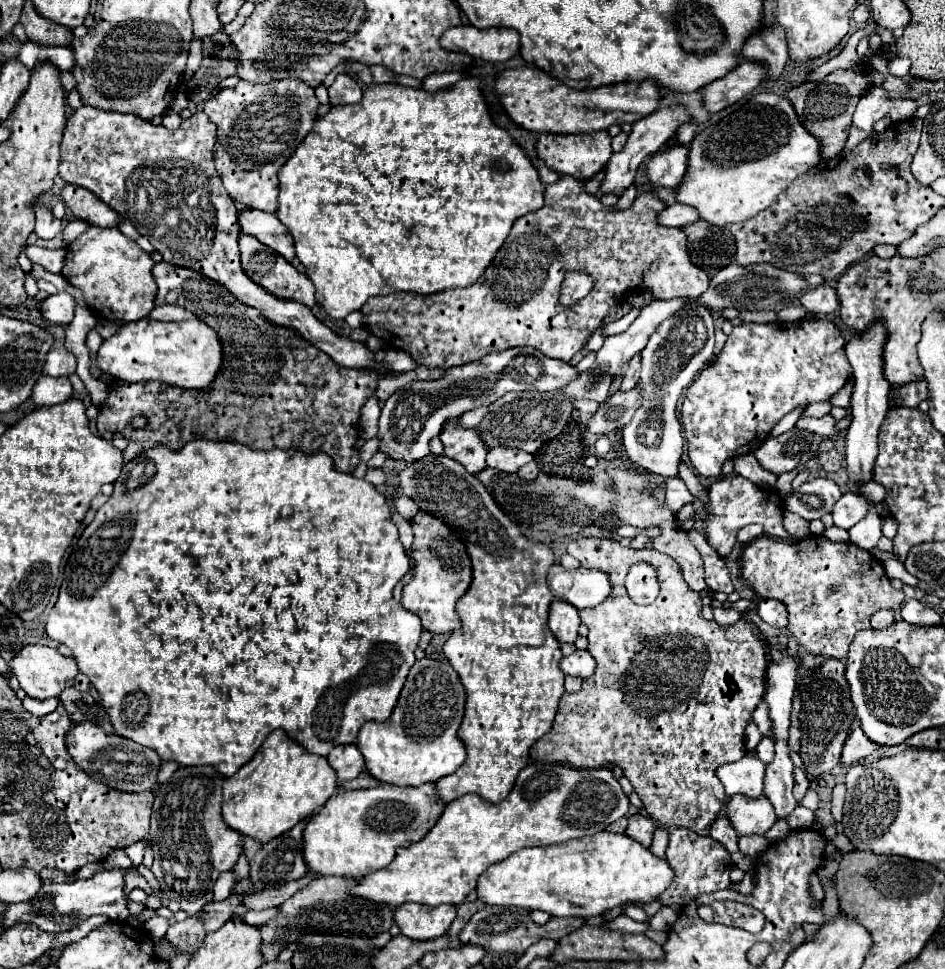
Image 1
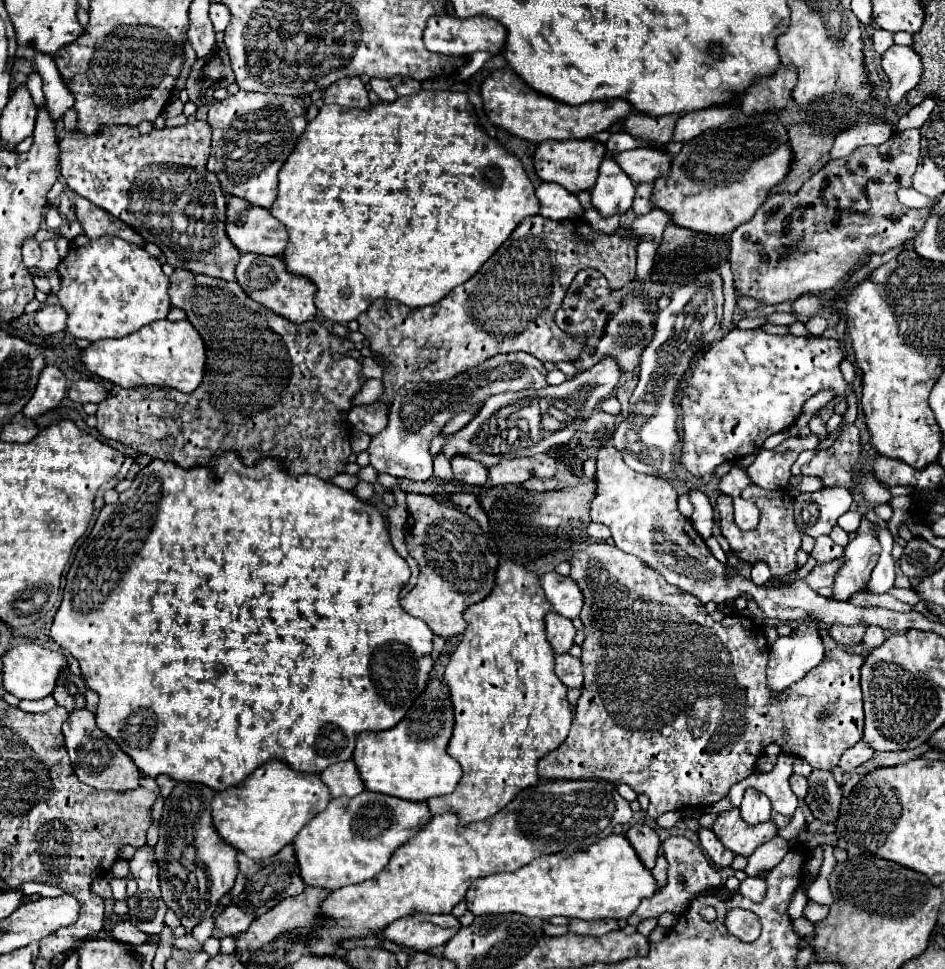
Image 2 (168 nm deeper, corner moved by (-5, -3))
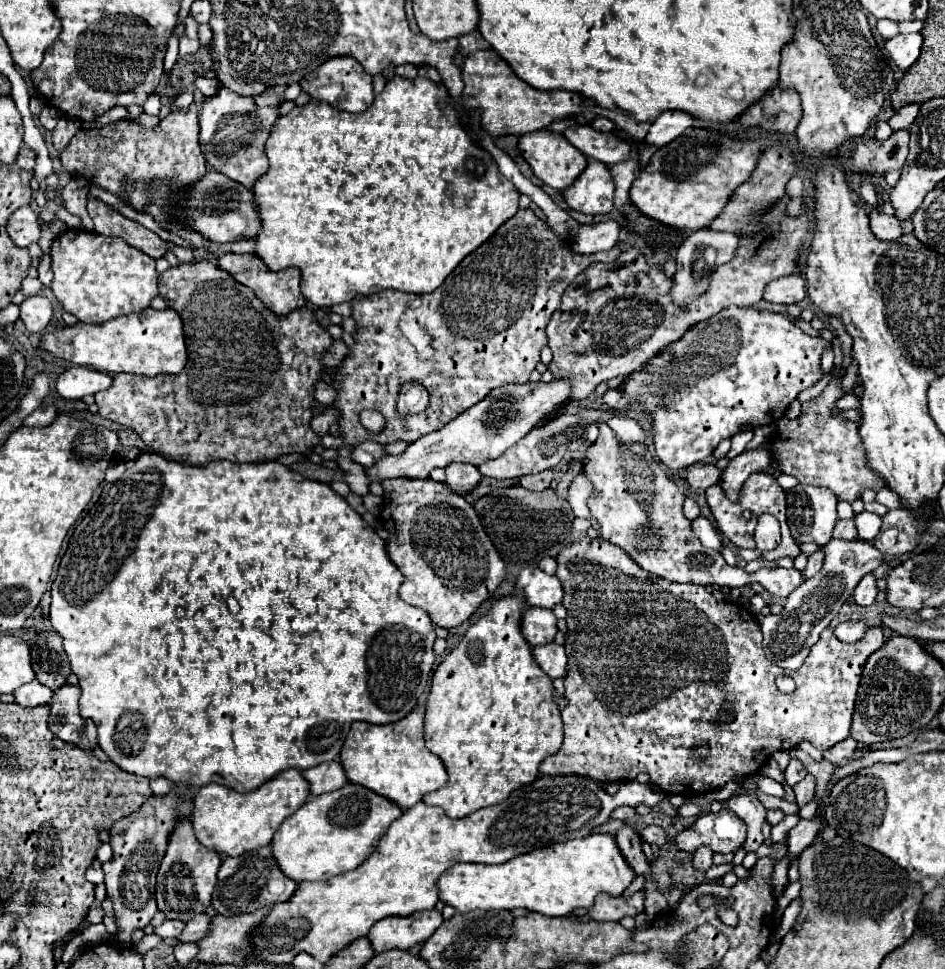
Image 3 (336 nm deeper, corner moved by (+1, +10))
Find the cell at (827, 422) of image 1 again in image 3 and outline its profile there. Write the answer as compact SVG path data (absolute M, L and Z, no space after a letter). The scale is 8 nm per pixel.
M746 430L746 432L742 432L740 436L734 436L732 438L732 448L728 450L728 454L726 454L726 458L728 460L732 460L732 458L736 458L738 454L742 454L744 450L746 450L746 446L748 446L748 442L752 440L752 430Z

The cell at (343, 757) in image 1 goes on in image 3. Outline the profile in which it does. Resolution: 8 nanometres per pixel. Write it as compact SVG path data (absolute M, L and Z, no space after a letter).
M338 760L320 764L320 766L314 766L314 768L306 768L302 772L302 776L308 780L312 796L340 790L348 782L346 774L342 770L342 764Z

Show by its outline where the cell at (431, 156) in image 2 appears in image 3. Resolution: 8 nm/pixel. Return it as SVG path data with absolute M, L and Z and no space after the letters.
M392 76L386 82L384 90L376 96L374 104L358 114L340 112L330 104L316 100L300 108L294 108L290 114L278 118L278 122L274 124L274 130L266 140L266 154L270 160L268 172L262 178L258 178L258 182L252 188L254 204L262 222L260 232L254 238L256 242L254 254L262 258L262 262L274 272L284 270L288 266L296 266L302 274L300 280L302 296L318 308L330 308L340 302L352 302L360 294L370 296L382 290L400 290L410 294L434 292L472 250L476 250L482 242L486 242L506 220L510 220L518 212L520 194L514 188L514 184L500 174L494 158L484 148L478 148L470 140L470 136L466 134L466 130L458 120L458 112L450 100L446 86L426 78L408 80L402 76Z

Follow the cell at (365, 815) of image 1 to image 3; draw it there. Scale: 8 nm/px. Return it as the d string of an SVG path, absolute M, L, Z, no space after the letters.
M348 782L336 792L308 798L282 822L270 844L274 848L274 860L296 884L302 880L330 880L332 876L358 868L400 814L402 810L386 798Z

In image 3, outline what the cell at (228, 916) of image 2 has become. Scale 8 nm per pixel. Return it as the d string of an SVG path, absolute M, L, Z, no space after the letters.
M196 914L190 922L186 922L182 934L176 940L178 942L198 942L200 938L206 936L208 924L210 924L210 918L206 914Z

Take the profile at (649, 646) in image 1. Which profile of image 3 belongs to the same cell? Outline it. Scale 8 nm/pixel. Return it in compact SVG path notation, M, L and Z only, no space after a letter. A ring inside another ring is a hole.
M582 536L580 540L572 542L570 546L564 546L558 552L556 562L558 562L556 576L564 586L562 604L568 612L568 616L566 616L568 632L566 632L566 642L564 642L566 656L568 656L568 672L564 676L564 688L566 688L564 696L566 696L568 704L562 710L564 744L562 744L558 754L546 758L540 764L540 774L544 774L544 776L586 776L586 778L592 778L596 782L626 782L626 780L634 780L640 772L646 772L646 774L650 774L650 782L654 786L658 786L664 794L680 794L680 796L692 798L692 796L700 796L700 794L718 790L734 778L748 778L750 774L758 774L760 768L764 766L764 762L776 750L790 750L790 748L796 748L802 740L808 740L812 746L816 746L818 750L824 752L830 746L834 746L834 744L838 744L838 742L842 742L850 736L852 710L854 710L854 700L856 700L858 684L860 684L860 678L862 678L862 670L864 670L866 658L874 650L880 650L884 646L882 628L878 628L878 626L868 628L864 638L854 642L854 644L840 642L832 634L832 630L826 628L822 632L820 640L816 642L816 646L806 656L806 662L802 664L802 668L798 668L794 672L788 672L796 682L796 690L792 694L782 694L776 688L774 680L784 670L766 660L758 618L754 614L750 614L748 608L744 608L742 604L736 606L736 604L726 602L726 600L716 600L704 586L698 586L698 584L674 584L674 582L662 580L658 576L652 576L650 572L642 570L632 558L628 558L628 554L624 550L620 550L618 546L612 546L610 542L606 542L602 538ZM698 742L708 742L710 744L710 756L702 762L696 762L692 758L692 746L698 744Z

